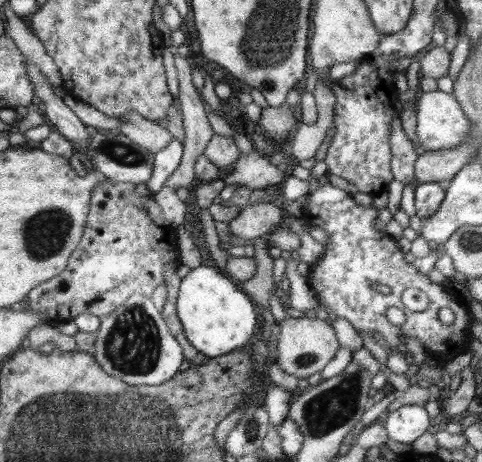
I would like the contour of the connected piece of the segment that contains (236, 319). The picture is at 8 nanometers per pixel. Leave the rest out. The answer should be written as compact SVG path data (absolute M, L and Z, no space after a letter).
M198 266L181 279L176 301L186 339L208 358L240 349L253 341L258 332L258 308L238 286L238 282L222 273L217 267Z

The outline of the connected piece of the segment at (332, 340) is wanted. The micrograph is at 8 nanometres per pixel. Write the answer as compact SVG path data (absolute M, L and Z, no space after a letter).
M286 318L280 324L280 333L277 336L278 354L274 363L280 366L286 374L296 376L302 383L312 374L320 373L333 360L340 348L337 325L327 325L318 318Z

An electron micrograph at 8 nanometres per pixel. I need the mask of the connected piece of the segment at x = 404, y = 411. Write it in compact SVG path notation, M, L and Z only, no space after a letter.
M411 404L389 412L385 427L388 438L402 444L412 444L424 432L432 430L435 423L423 405Z

